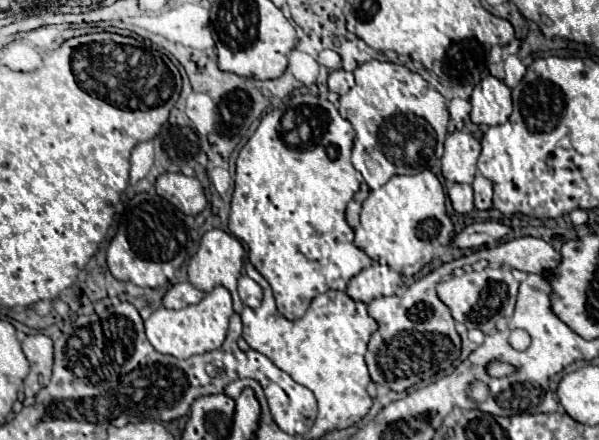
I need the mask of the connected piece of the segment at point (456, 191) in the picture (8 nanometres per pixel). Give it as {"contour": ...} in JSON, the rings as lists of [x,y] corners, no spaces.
{"contour":[[[454,183],[448,187],[448,197],[452,201],[452,207],[456,213],[470,213],[474,209],[474,203],[472,203],[472,187],[470,185],[460,185],[460,183]]]}

